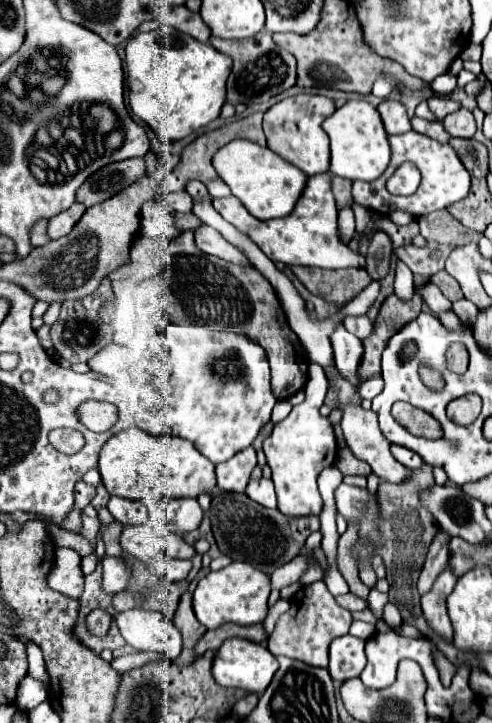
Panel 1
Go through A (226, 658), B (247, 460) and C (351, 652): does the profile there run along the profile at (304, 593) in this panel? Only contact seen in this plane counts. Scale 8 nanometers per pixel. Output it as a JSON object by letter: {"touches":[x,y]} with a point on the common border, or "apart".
{"A":{"touches":[270,651]},"B":"apart","C":{"touches":[328,647]}}

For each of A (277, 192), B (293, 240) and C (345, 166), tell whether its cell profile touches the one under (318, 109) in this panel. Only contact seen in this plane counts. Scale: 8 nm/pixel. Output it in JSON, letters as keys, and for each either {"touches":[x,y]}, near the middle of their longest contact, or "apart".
{"A":{"touches":[287,161]},"B":{"touches":[318,173]},"C":{"touches":[328,138]}}

